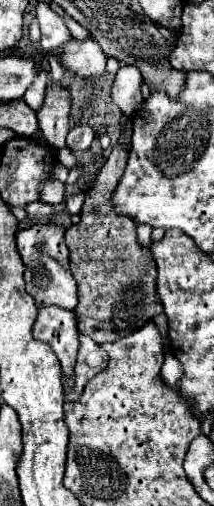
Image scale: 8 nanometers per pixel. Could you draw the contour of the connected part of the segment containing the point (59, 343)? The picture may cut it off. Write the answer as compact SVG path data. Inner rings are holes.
M45 306L39 310L39 316L33 324L33 338L47 342L55 356L61 362L61 370L65 378L73 378L75 372L75 358L79 350L77 340L77 324L75 314L69 310L61 310L57 306Z

